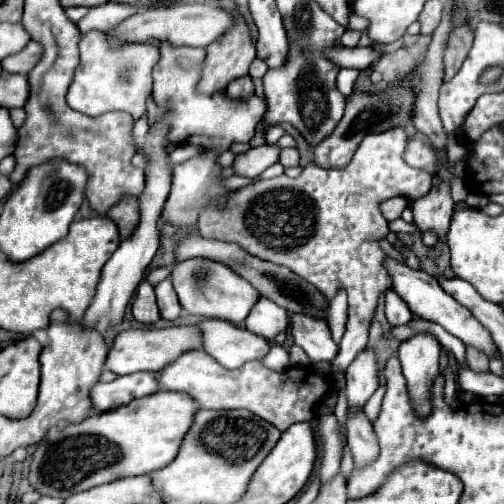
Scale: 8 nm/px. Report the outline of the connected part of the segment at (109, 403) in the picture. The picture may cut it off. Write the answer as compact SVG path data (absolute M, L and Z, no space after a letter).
M135 372L129 376L117 376L113 382L97 382L89 394L91 406L97 412L119 408L135 398L143 398L159 390L157 376L153 372Z

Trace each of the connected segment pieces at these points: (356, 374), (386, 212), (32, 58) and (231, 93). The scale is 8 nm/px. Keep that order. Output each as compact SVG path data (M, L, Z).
M365 348L363 352L359 352L359 356L355 358L355 362L351 362L345 374L347 374L347 400L349 400L347 410L349 412L361 410L379 386L379 364L375 350Z
M404 197L390 198L381 204L380 209L388 222L392 222L401 217L402 212L408 206L408 201Z
M31 40L31 42L23 48L23 52L11 54L11 56L3 58L3 60L1 60L1 66L3 66L5 72L27 74L27 72L37 64L37 60L41 58L41 52L43 52L41 44L37 44L37 42Z
M251 76L233 80L233 82L227 86L227 90L225 90L225 94L227 94L229 98L235 98L235 100L245 100L245 98L249 98L253 92L255 92L255 90L253 90Z

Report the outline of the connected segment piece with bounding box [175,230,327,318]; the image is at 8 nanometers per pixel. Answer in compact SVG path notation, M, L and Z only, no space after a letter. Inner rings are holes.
M193 230L177 244L175 256L177 256L179 262L187 260L187 258L211 258L215 262L225 262L241 278L251 282L251 286L255 286L255 290L259 290L261 296L273 300L275 304L279 304L287 312L305 312L305 314L311 314L311 316L317 316L317 318L327 318L327 300L309 282L305 282L295 272L291 272L283 266L277 266L273 262L265 262L261 258L255 258L255 256L247 254L247 250L235 246L233 242L219 242L215 238L203 238L197 230Z

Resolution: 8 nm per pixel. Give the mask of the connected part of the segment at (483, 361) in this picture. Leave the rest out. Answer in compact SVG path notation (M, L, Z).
M467 346L465 358L467 358L467 364L471 370L475 370L475 372L487 372L489 370L489 358L485 354L481 354L481 350Z

